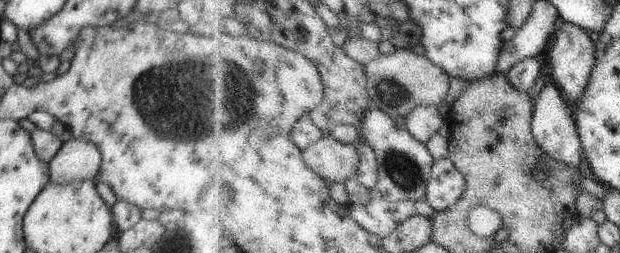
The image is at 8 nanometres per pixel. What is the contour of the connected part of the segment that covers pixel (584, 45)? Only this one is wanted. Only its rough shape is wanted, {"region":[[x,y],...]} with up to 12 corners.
{"region":[[564,22],[550,49],[552,78],[581,104],[597,66],[598,43]]}

